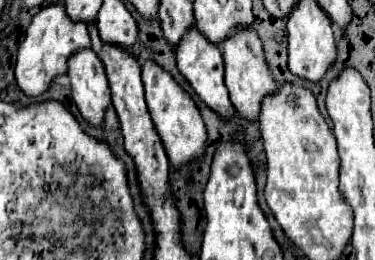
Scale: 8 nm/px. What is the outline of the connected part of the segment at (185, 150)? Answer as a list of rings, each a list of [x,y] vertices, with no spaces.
[[[146,60],[146,64],[142,66],[142,82],[146,88],[146,104],[148,104],[152,122],[156,126],[156,132],[160,134],[164,142],[166,154],[170,158],[170,166],[180,168],[182,164],[200,158],[204,154],[206,128],[192,96],[184,92],[184,88],[174,80],[174,76],[154,60]]]

